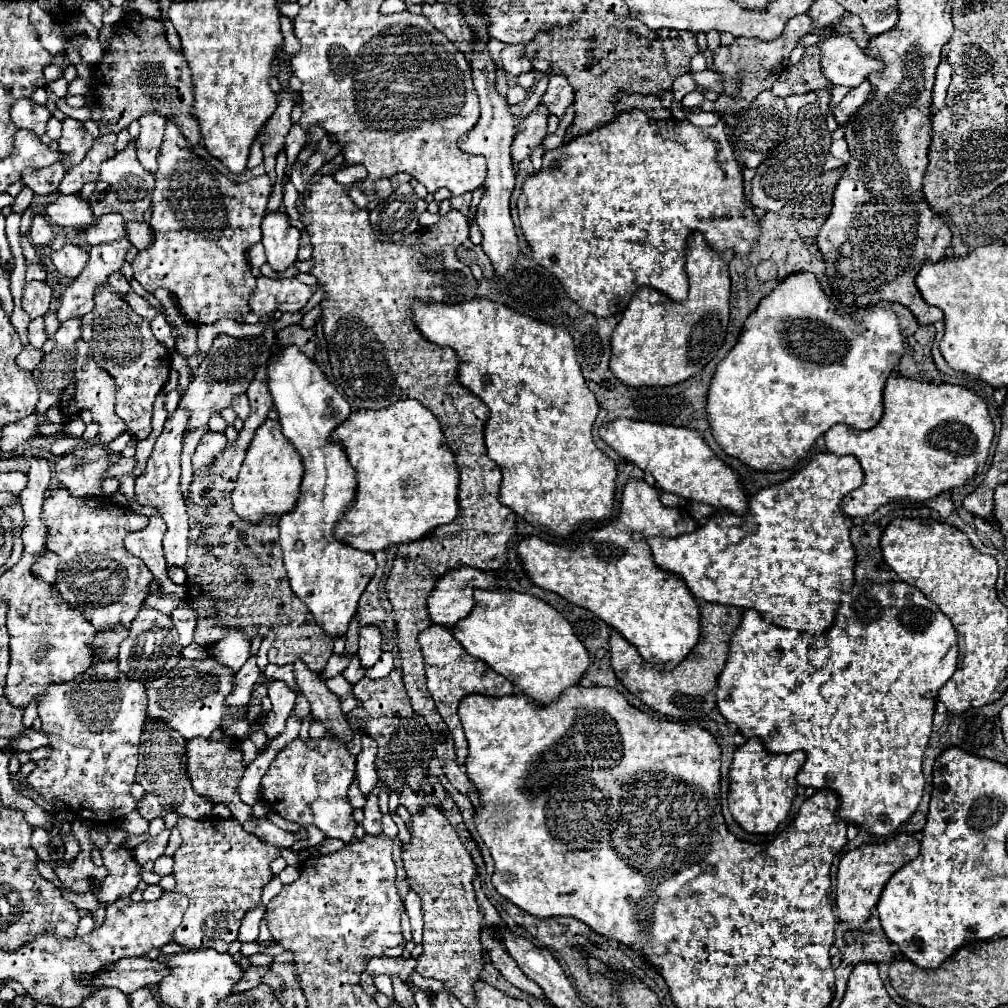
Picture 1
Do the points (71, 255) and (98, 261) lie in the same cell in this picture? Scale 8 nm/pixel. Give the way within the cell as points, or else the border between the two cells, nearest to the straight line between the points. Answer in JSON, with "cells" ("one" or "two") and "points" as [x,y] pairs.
{"cells":"two","points":[[73,280],[77,276],[79,276],[79,274],[84,270],[84,265],[87,265],[88,250]]}

